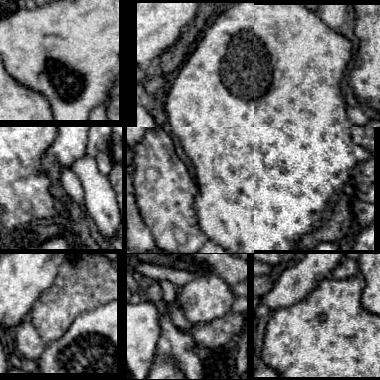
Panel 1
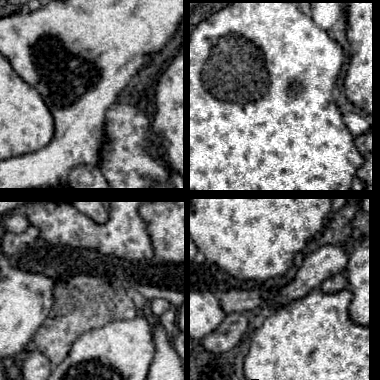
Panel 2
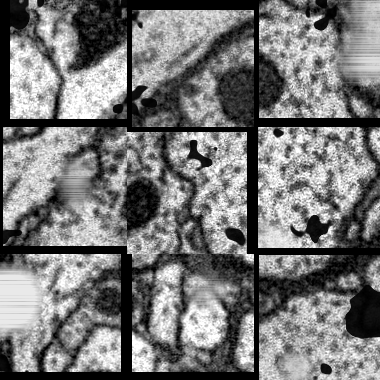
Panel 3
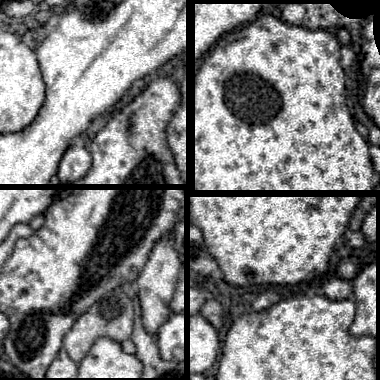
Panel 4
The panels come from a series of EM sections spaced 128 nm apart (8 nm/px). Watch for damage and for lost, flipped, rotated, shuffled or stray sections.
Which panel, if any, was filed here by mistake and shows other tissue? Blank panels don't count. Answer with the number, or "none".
none

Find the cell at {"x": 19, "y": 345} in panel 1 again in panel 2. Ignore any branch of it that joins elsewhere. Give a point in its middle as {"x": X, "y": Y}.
{"x": 36, "y": 370}

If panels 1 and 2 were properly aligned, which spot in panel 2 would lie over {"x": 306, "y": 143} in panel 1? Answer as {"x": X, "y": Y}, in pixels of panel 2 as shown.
{"x": 304, "y": 149}

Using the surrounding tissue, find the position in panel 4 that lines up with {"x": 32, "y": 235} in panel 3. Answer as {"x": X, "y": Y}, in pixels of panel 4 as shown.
{"x": 23, "y": 241}

